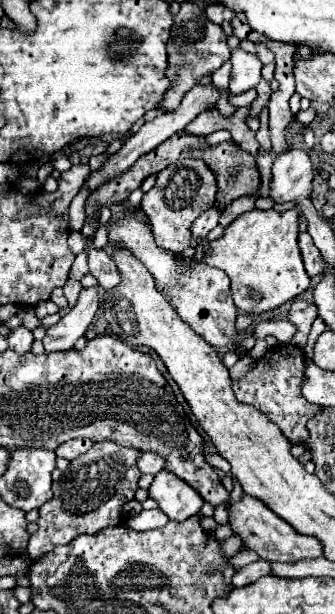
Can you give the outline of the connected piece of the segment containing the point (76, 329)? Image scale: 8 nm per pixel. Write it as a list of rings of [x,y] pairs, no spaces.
[[[98,286],[94,288],[82,288],[76,306],[52,328],[46,330],[44,336],[44,348],[48,352],[56,350],[70,350],[74,342],[86,332],[90,326],[96,310],[98,310]]]

